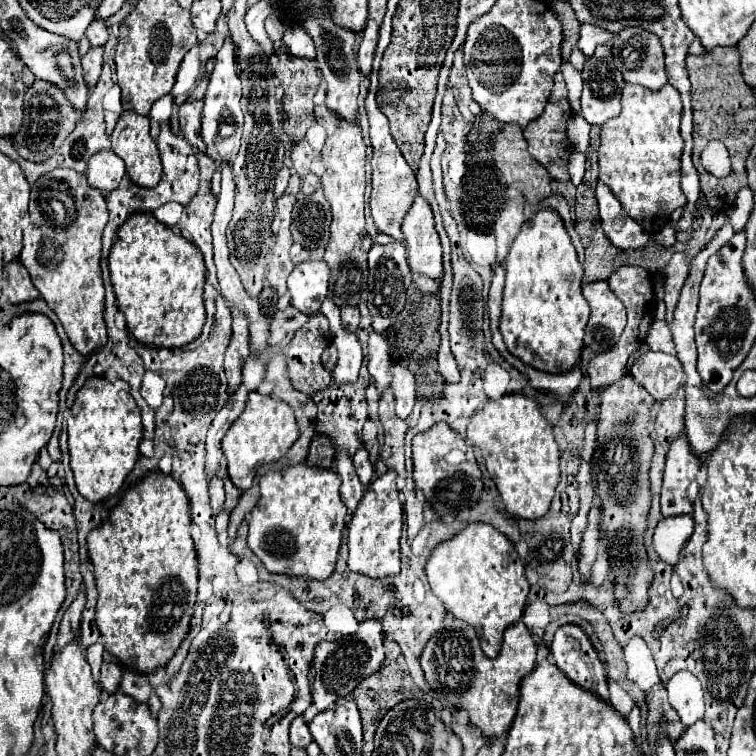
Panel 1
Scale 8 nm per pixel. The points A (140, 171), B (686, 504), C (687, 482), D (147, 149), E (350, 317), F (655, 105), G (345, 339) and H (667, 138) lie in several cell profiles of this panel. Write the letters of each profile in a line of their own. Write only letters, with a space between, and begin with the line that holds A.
A D
B C
E
F H
G

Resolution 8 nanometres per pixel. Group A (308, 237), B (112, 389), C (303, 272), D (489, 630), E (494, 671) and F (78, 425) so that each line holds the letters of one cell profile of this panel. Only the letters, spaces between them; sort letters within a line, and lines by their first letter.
A
B F
C
D
E

